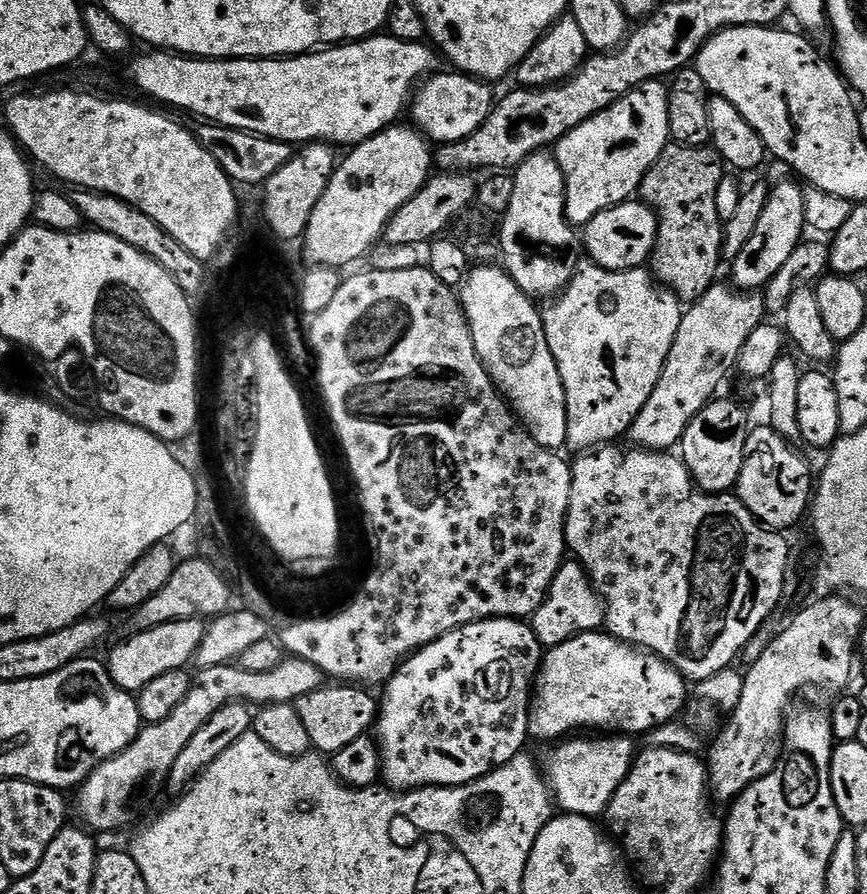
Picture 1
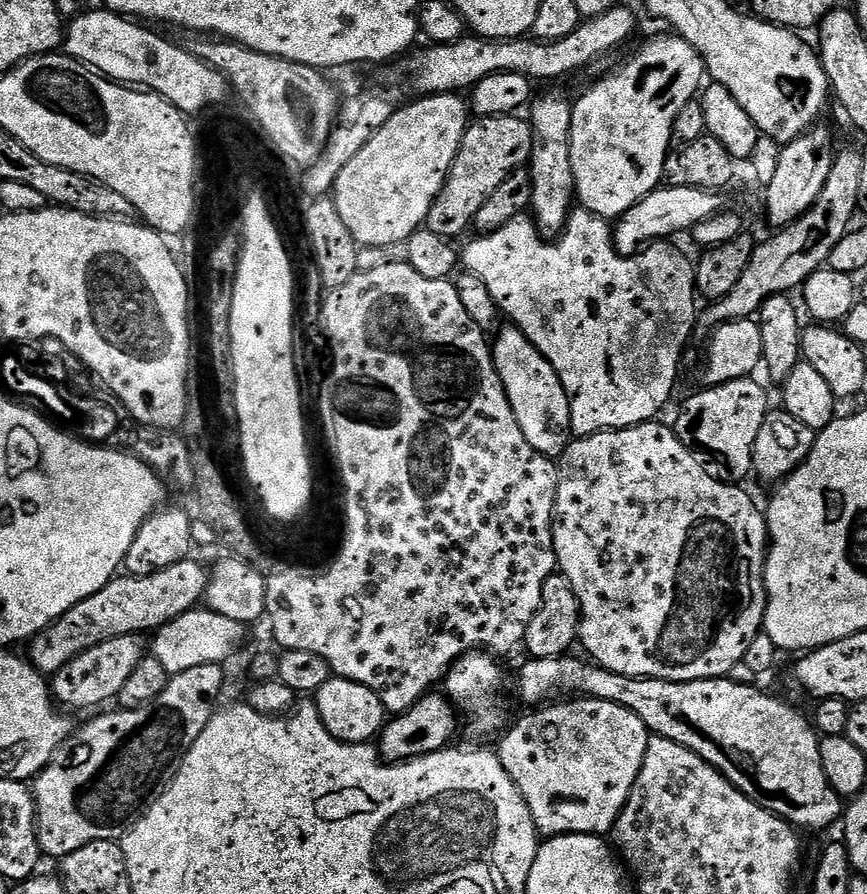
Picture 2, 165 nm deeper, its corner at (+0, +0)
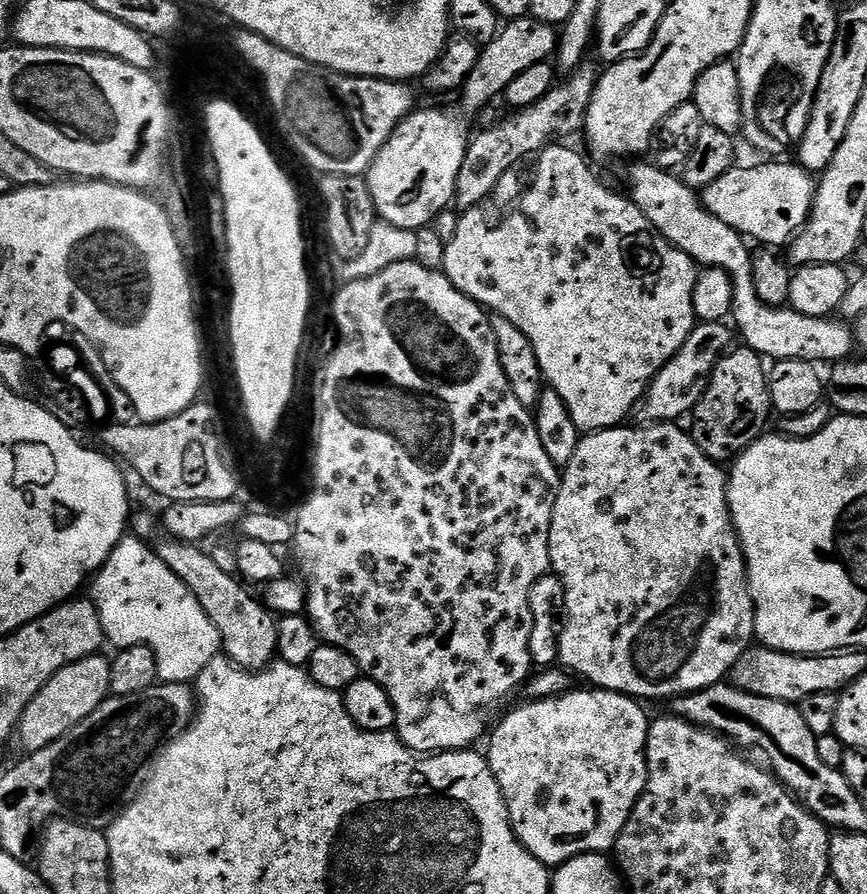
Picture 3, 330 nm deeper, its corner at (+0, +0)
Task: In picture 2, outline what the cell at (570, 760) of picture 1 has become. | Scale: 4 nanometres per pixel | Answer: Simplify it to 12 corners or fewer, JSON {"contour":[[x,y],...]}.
{"contour":[[626,706],[532,710],[498,755],[541,837],[611,833],[648,728]]}

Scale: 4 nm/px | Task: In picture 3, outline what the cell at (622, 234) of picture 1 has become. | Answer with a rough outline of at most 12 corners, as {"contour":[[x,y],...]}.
{"contour":[[799,163],[733,166],[704,208],[757,245],[787,245],[818,184]]}

